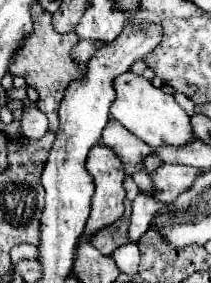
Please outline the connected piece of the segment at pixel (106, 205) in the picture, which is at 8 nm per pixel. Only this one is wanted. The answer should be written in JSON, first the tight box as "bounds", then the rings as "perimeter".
{"bounds":[82,142,126,240],"perimeter":[[[98,142],[88,154],[86,168],[94,178],[96,190],[92,196],[92,212],[82,240],[90,240],[90,234],[116,222],[124,212],[122,202],[126,196],[124,190],[126,174],[122,168],[122,160],[112,148]]]}

